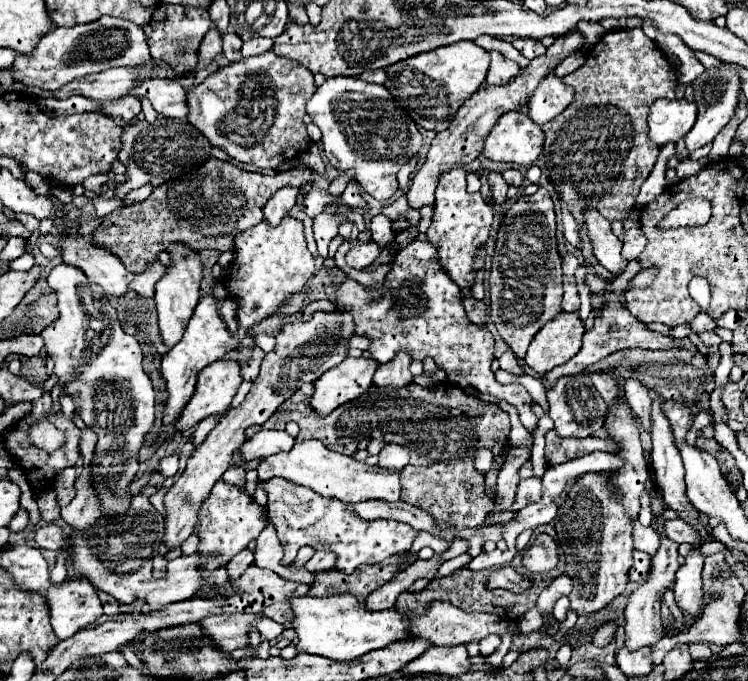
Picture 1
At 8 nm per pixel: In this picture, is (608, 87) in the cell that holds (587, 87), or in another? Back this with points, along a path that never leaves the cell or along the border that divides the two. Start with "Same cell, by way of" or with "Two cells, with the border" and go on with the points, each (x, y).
Same cell, by way of (595, 81)

